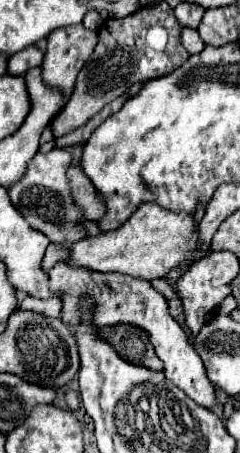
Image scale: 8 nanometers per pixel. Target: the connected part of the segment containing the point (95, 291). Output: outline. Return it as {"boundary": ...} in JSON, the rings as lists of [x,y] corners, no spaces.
{"boundary":[[[67,259],[55,263],[49,269],[49,279],[51,279],[51,289],[53,291],[63,291],[63,323],[75,325],[77,323],[77,295],[85,293],[89,295],[95,303],[95,325],[105,327],[105,325],[117,325],[117,323],[131,323],[141,329],[145,329],[151,337],[151,343],[155,347],[155,353],[159,359],[165,363],[165,375],[179,387],[183,389],[197,405],[211,409],[215,407],[215,385],[211,385],[203,361],[187,341],[187,335],[181,331],[179,323],[169,315],[167,309],[167,299],[161,297],[159,291],[153,289],[149,281],[139,281],[133,277],[123,277],[119,273],[91,273],[91,269],[71,269],[67,265]]]}

